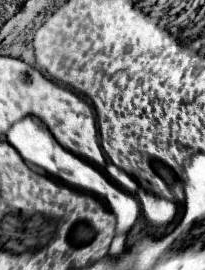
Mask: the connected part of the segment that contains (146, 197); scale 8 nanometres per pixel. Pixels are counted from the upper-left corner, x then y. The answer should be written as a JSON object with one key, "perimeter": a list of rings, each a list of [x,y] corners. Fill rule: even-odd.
{"perimeter":[[[140,188],[138,190],[138,200],[140,200],[140,206],[142,206],[142,216],[154,228],[168,226],[176,216],[176,204],[166,200],[166,198],[160,198],[152,192],[146,192],[146,190]]]}

